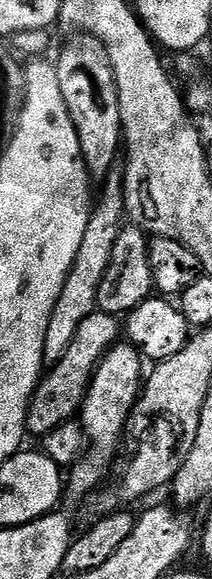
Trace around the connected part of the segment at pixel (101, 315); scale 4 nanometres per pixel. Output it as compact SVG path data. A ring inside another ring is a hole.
M99 310L91 312L86 317L82 326L78 326L74 342L66 346L66 354L62 354L60 361L51 365L40 377L40 382L28 404L28 417L24 423L29 437L43 438L50 434L50 430L58 430L58 426L62 426L67 420L76 420L79 417L100 359L117 344L121 336L122 324L117 317Z

